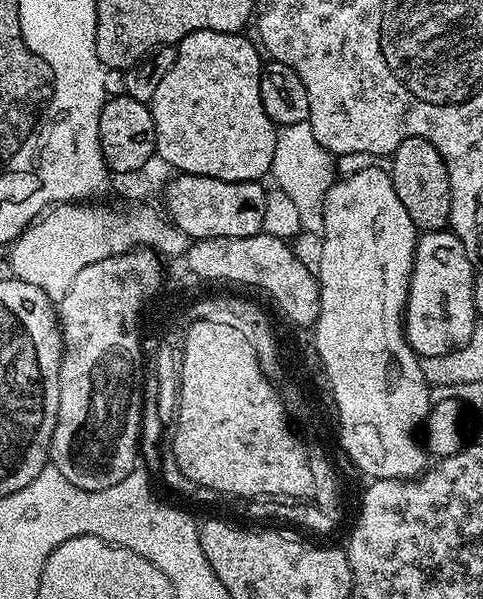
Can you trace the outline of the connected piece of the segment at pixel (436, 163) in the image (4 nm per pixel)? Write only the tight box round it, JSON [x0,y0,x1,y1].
[390,136,451,233]

